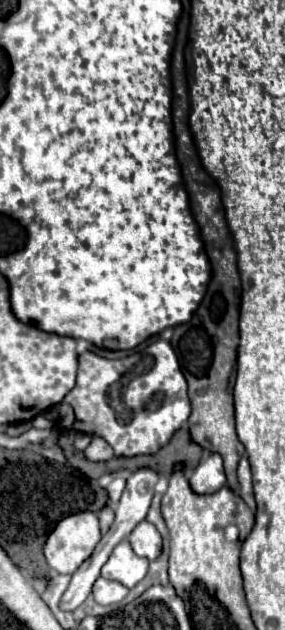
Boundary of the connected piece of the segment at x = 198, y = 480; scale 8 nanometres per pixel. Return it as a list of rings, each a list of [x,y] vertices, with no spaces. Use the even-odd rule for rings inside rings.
[[[212,453],[206,459],[202,459],[202,463],[188,477],[188,483],[196,495],[210,495],[216,493],[220,487],[224,487],[226,475],[220,455]]]

